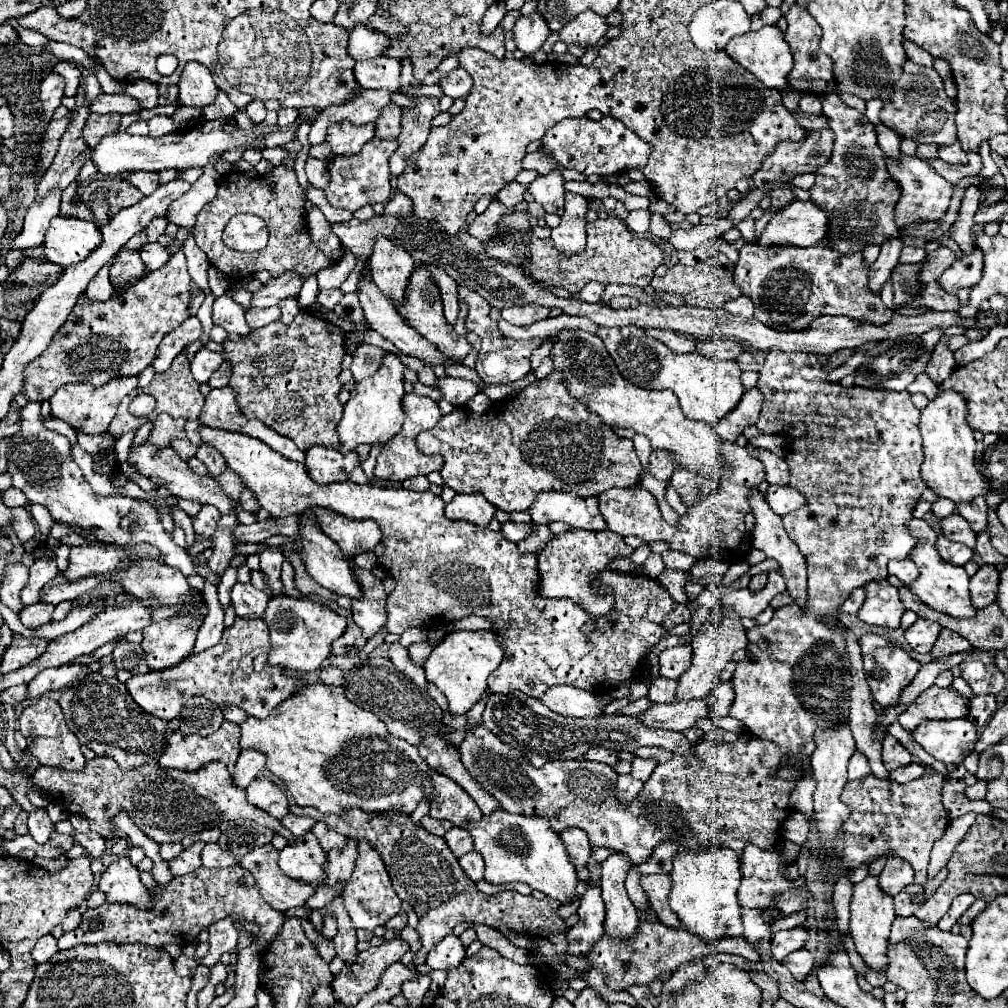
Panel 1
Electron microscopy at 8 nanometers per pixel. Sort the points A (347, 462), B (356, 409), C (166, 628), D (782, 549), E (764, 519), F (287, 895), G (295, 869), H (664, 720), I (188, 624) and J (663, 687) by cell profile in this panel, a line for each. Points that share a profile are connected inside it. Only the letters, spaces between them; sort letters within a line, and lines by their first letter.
A
B
C I
D E
F
G
H
J

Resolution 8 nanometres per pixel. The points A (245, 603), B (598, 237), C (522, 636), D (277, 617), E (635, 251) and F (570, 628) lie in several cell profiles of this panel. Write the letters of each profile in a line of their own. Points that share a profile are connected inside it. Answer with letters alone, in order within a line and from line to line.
A
B E
C F
D

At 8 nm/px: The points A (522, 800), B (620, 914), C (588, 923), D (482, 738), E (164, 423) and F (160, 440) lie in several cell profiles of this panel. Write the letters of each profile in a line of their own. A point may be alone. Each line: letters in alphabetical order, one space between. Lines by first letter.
A D
B
C
E F

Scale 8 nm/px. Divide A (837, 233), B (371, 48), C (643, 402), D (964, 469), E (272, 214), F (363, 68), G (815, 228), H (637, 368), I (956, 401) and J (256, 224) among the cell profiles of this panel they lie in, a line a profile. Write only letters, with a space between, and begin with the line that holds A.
A
B
C
D I
E
F
G
H
J

